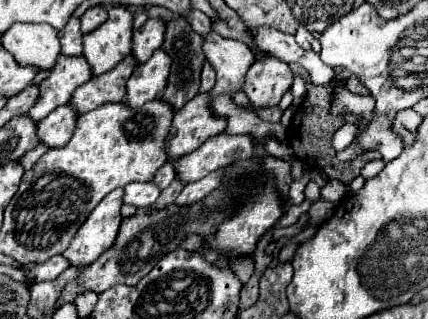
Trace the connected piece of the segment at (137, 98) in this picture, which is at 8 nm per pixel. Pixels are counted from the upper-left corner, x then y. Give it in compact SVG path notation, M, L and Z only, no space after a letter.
M158 49L146 63L138 65L130 75L126 83L124 103L128 103L128 107L132 109L142 107L144 103L160 95L166 81L168 81L168 55L164 55L164 51Z

